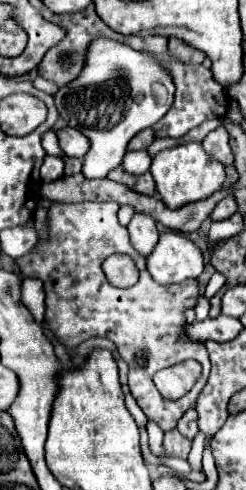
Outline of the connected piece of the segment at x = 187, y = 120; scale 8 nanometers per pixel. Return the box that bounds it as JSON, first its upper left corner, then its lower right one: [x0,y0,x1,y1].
[137,36,227,138]

